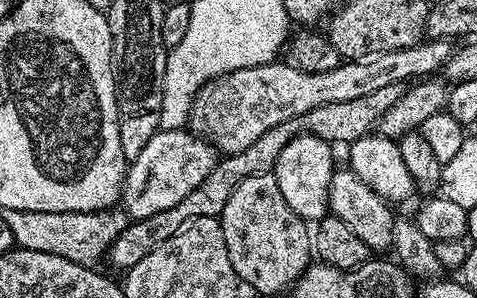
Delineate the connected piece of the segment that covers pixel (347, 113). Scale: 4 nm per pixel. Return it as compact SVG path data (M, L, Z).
M393 82L391 85L377 89L376 92L369 93L368 96L317 106L308 113L289 118L272 129L267 129L241 153L222 156L215 163L209 177L205 177L205 181L201 181L201 185L197 185L197 189L193 189L189 197L181 197L181 201L177 201L173 209L165 209L161 213L153 213L153 217L131 221L125 231L108 248L105 254L106 262L111 262L113 266L120 267L120 272L126 273L133 265L137 265L137 261L141 261L141 257L149 257L149 253L153 253L157 245L169 241L169 237L173 237L182 227L187 226L197 217L222 215L225 204L237 185L246 177L270 174L275 168L277 157L281 155L281 150L285 149L285 145L295 136L313 135L321 137L332 145L338 145L338 143L349 145L360 137L370 134L378 126L386 110L401 99L406 88L404 83Z

